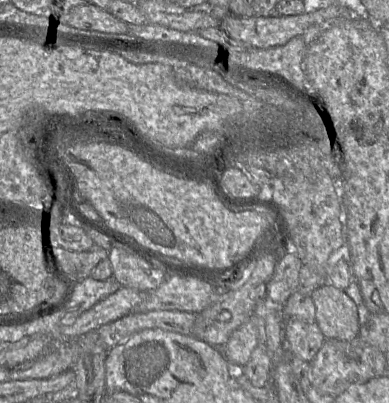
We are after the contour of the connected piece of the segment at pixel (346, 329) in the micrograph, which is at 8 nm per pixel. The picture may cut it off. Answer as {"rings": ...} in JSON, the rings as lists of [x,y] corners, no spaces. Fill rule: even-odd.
{"rings":[[[327,283],[314,290],[311,297],[316,309],[315,322],[326,339],[351,341],[359,335],[360,326],[358,323],[357,307],[345,290]]]}

